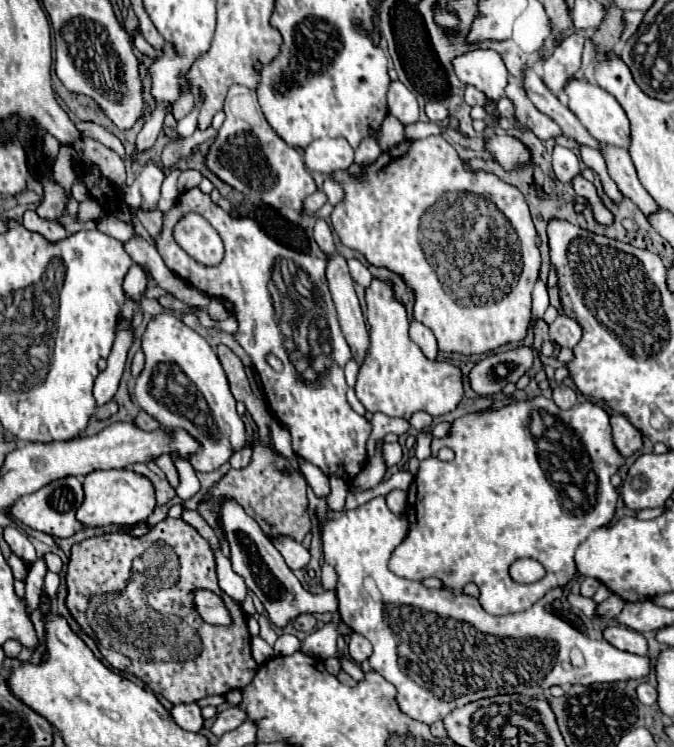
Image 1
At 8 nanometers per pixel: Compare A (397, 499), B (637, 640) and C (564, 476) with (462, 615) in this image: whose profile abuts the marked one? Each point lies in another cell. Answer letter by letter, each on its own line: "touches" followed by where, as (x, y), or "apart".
A: touches (390, 509)
B: touches (621, 649)
C: touches (394, 550)

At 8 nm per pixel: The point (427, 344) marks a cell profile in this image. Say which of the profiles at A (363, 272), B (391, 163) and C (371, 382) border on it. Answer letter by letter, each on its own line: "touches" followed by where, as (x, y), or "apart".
A: apart
B: touches (430, 331)
C: touches (418, 345)

